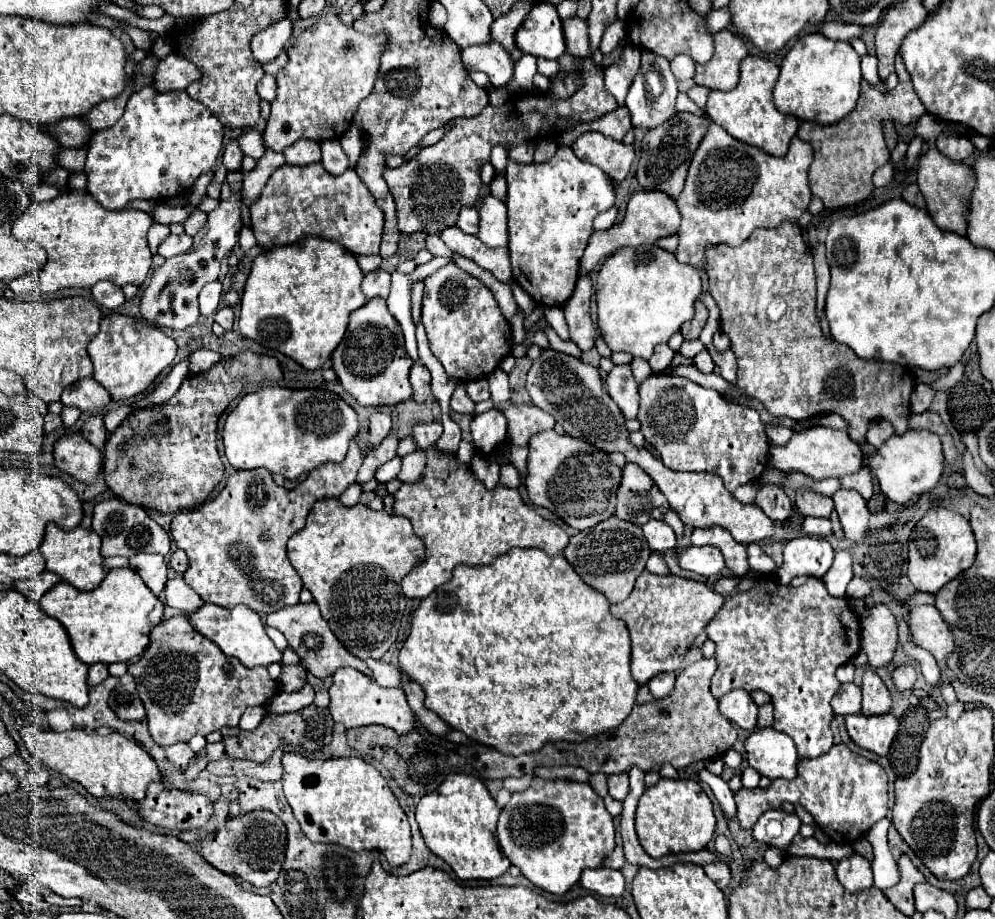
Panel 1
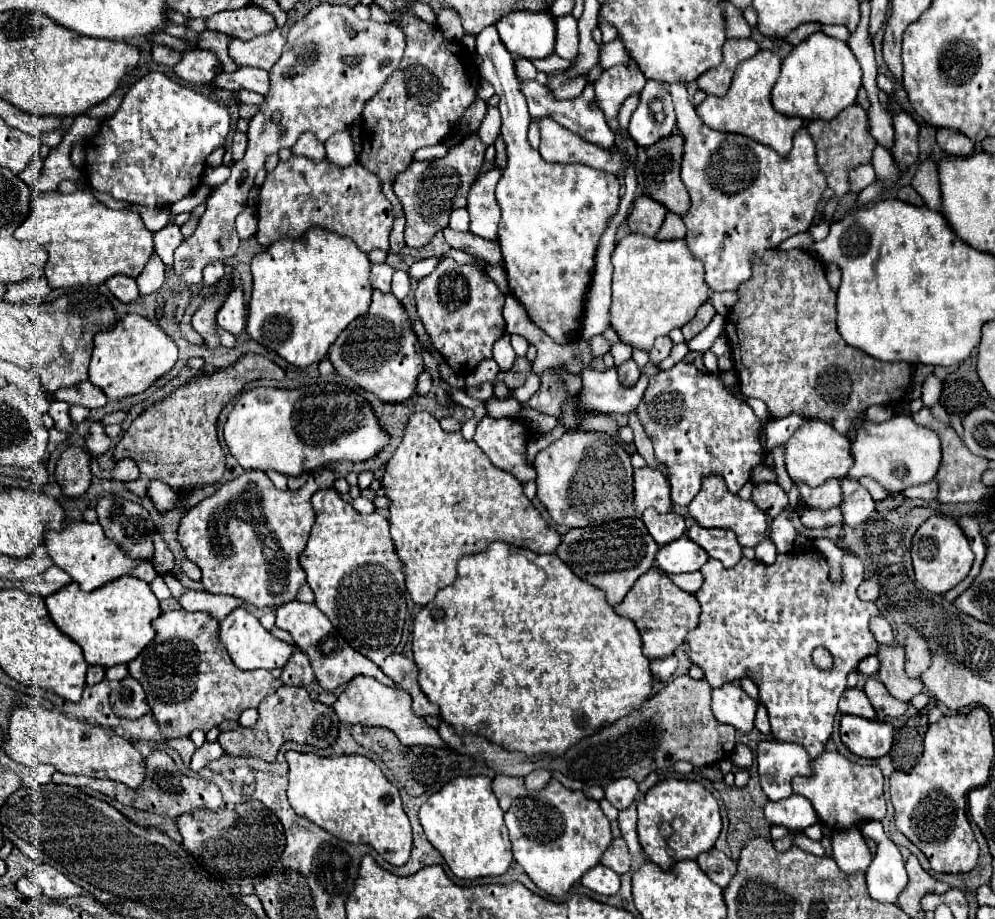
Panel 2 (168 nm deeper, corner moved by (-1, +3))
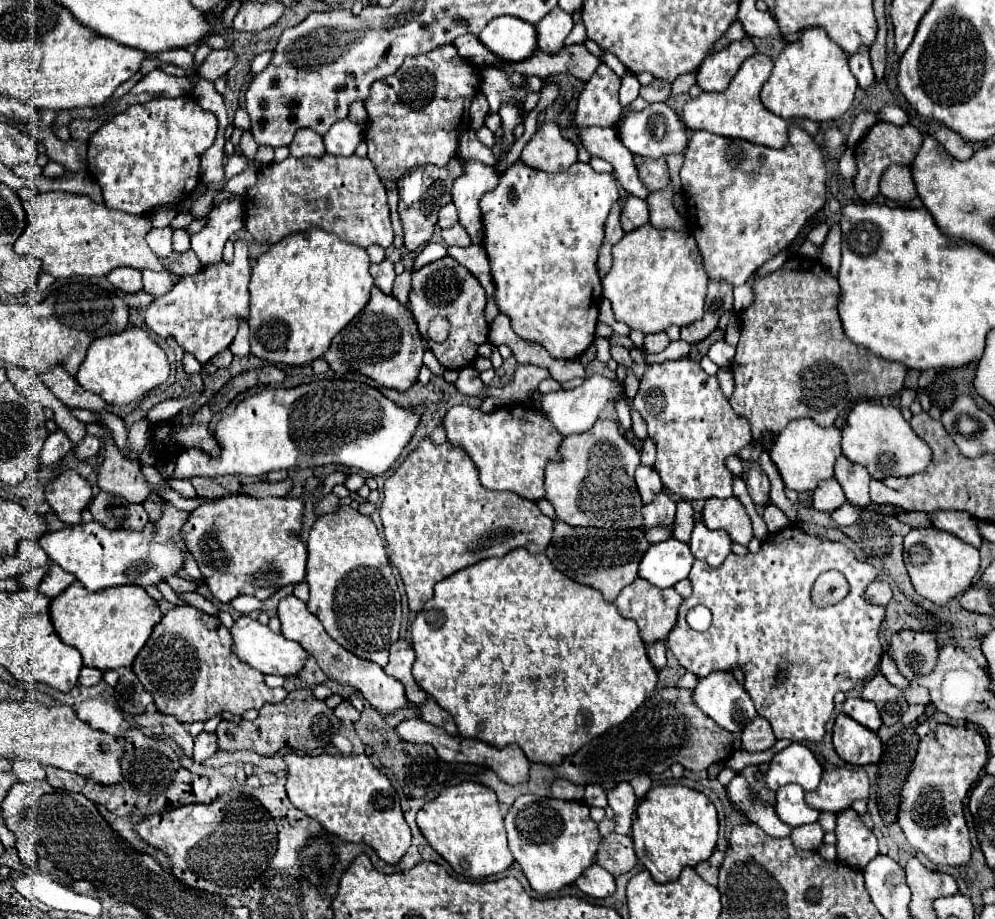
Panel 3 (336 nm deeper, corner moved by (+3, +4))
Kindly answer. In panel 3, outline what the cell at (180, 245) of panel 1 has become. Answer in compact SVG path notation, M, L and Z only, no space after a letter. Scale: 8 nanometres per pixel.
M162 227L162 229L150 229L146 235L148 247L156 253L158 259L168 259L172 249L172 227Z

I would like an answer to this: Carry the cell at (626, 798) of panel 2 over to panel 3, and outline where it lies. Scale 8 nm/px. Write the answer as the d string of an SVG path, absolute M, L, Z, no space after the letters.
M622 781L616 783L610 791L606 791L608 805L614 811L614 821L616 821L616 833L630 833L630 823L632 823L632 813L636 809L636 795L632 791L632 785Z

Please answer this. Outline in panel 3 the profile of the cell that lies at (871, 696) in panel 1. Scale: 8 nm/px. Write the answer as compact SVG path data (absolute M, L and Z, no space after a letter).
M882 671L874 673L874 677L870 677L866 681L862 697L866 701L876 703L876 707L878 707L878 711L882 715L882 721L890 719L890 715L898 715L898 721L900 721L902 713L908 709L908 703L902 697L900 689L894 687L892 683L888 683L888 679L884 677Z

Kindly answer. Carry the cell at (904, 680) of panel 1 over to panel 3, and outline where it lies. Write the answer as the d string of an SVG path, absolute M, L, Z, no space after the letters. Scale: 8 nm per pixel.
M900 631L892 635L888 653L896 661L898 671L908 681L914 681L916 677L932 671L938 649L934 647L934 637L930 633Z

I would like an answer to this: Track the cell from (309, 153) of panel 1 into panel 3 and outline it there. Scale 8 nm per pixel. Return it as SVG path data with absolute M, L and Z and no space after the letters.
M300 129L294 135L294 141L290 143L290 155L294 157L322 157L324 151L324 141L322 137L312 131L312 129Z

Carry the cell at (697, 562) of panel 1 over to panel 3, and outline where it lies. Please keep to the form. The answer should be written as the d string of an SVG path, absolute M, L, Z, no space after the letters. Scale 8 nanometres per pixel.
M674 537L654 543L642 557L638 575L648 579L652 585L664 589L688 577L694 563L688 543L682 543Z

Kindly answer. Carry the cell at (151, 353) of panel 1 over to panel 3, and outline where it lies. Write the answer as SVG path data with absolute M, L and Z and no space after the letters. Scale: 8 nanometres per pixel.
M130 325L122 333L98 337L90 345L88 355L76 373L76 381L110 405L128 405L150 389L166 383L168 375L170 363L166 359L166 351L148 335L148 331Z

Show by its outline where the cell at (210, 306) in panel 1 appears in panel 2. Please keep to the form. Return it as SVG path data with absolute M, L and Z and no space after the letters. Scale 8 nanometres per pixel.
M224 260L210 262L210 264L204 268L204 284L206 284L206 286L218 284L222 276L224 276Z

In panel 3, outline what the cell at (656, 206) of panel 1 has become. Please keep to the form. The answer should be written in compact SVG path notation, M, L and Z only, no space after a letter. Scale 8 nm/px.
M628 197L626 207L622 209L620 221L622 221L622 229L624 229L624 231L632 231L632 229L638 229L638 227L646 225L646 223L650 221L648 203L646 203L644 199Z

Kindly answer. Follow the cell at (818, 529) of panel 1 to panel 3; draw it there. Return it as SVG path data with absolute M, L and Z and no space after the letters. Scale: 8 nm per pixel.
M844 503L842 507L838 507L836 511L832 511L832 519L838 523L838 525L852 525L860 515L860 509L854 507L852 503Z

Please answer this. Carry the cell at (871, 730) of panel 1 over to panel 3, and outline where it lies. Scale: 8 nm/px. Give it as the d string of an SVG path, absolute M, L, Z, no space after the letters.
M840 713L834 723L834 749L836 753L852 765L866 765L880 761L882 739L868 731L868 727L856 723L852 717Z

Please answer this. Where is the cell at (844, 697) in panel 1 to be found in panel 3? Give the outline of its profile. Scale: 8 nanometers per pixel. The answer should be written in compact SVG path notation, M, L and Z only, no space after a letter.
M846 699L844 701L844 713L872 731L878 731L882 725L876 705L872 701L866 701L866 699Z

